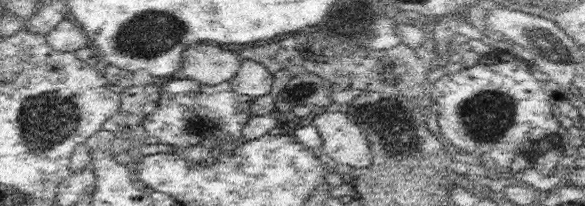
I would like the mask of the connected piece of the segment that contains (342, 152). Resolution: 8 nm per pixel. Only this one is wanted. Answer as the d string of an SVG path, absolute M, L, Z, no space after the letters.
M345 110L325 111L312 121L321 135L321 152L329 155L337 164L348 164L354 168L367 167L372 164L373 153L369 149L366 134L349 118Z

